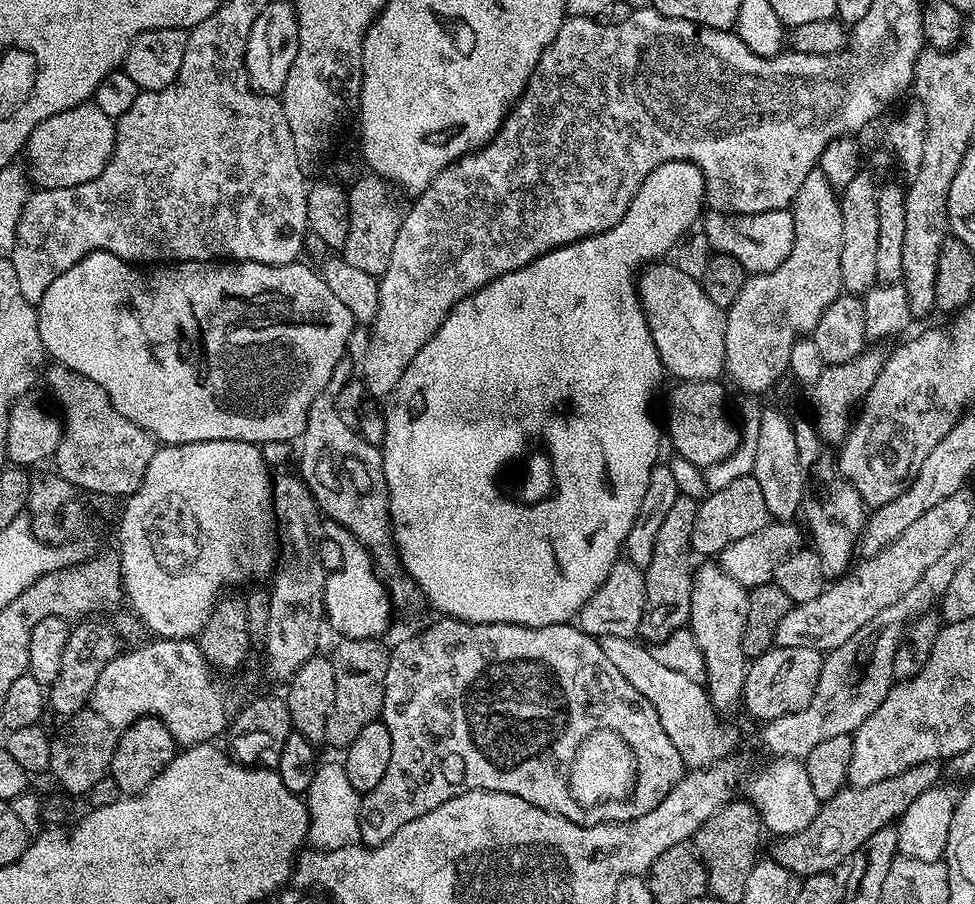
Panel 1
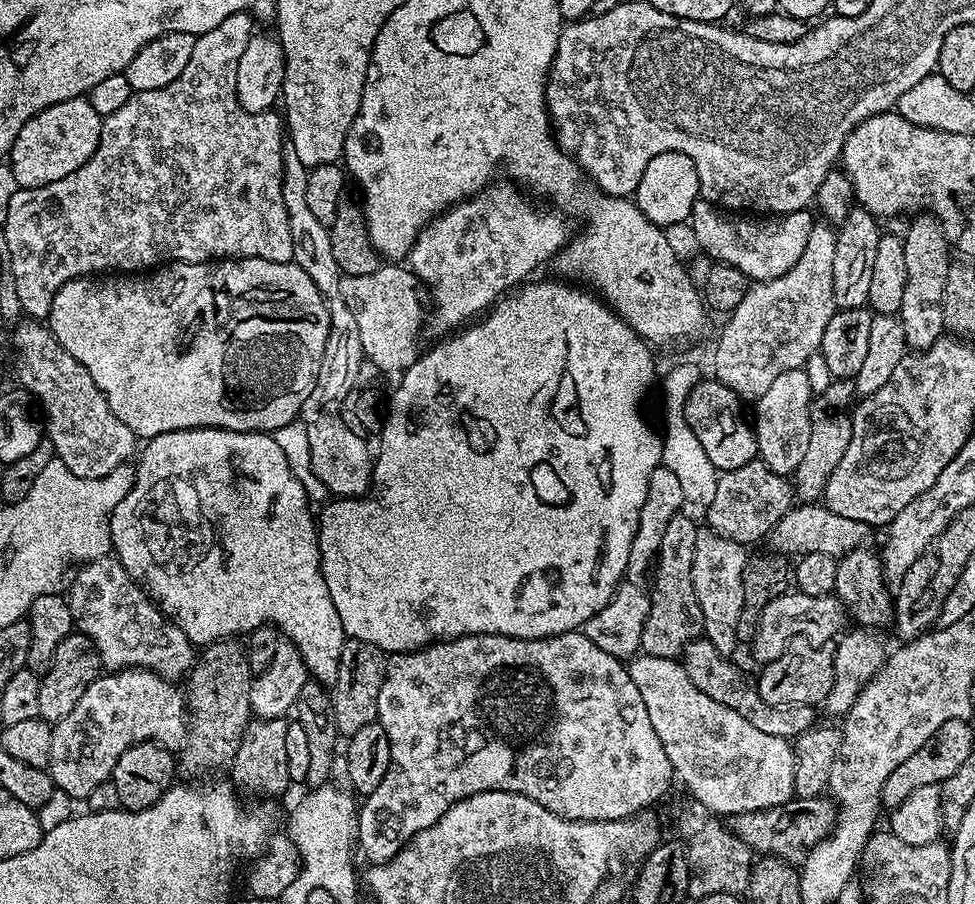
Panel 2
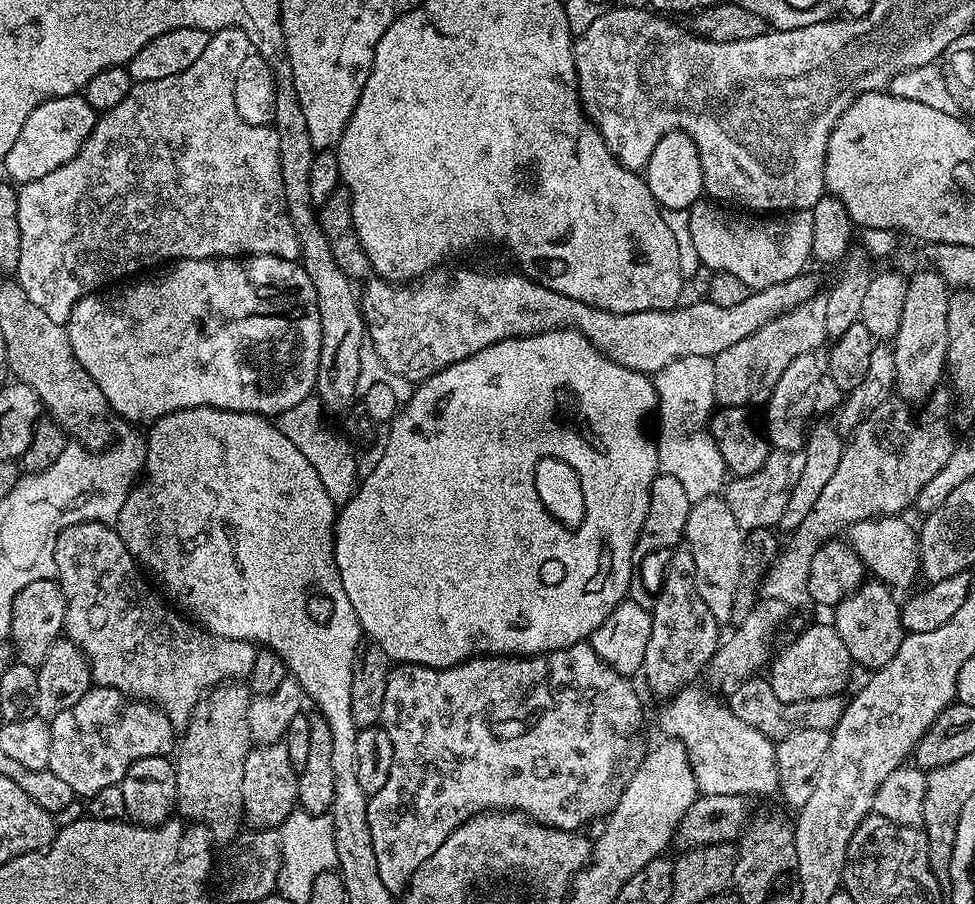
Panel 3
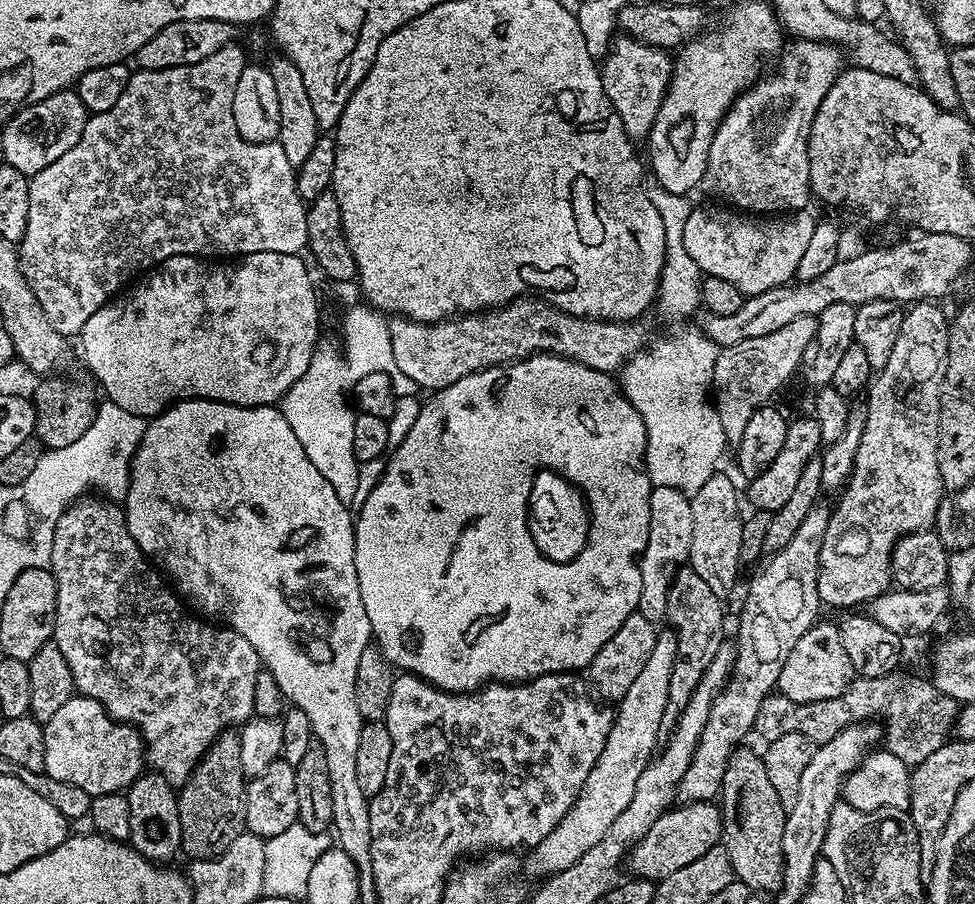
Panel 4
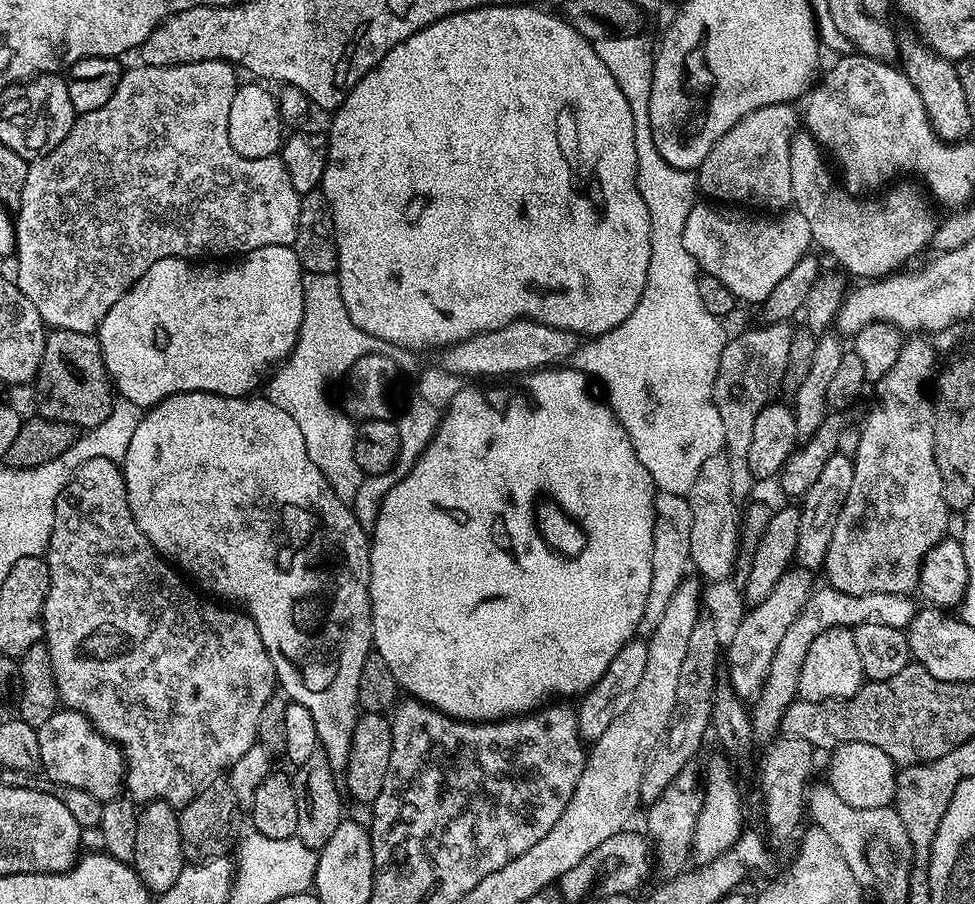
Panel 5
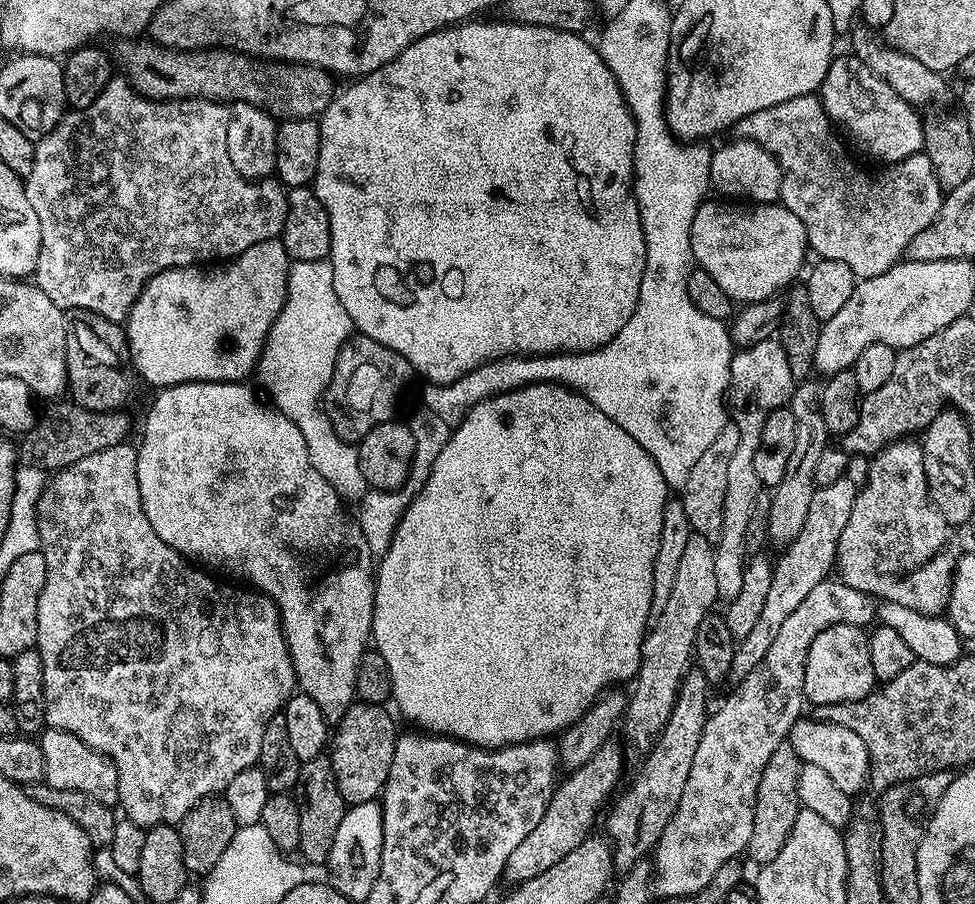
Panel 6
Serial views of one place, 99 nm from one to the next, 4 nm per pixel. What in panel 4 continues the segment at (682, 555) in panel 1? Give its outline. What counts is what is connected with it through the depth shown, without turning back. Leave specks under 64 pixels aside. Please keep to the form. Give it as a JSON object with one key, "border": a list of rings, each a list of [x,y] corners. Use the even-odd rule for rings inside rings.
{"border":[[[691,566],[676,571],[672,585],[668,591],[668,614],[666,617],[671,631],[676,633],[676,657],[674,658],[674,674],[670,674],[670,698],[666,702],[666,714],[662,714],[661,733],[671,734],[680,720],[685,706],[690,702],[698,682],[702,682],[702,674],[706,674],[706,666],[714,662],[714,654],[726,643],[724,636],[724,608],[721,597],[706,586],[703,578]]]}

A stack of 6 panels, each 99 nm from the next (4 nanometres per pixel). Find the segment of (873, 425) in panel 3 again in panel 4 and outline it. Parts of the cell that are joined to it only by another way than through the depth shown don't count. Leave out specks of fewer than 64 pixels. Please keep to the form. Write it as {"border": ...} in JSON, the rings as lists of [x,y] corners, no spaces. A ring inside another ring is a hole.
{"border":[[[827,507],[812,508],[810,514],[806,514],[802,526],[798,526],[794,538],[790,538],[790,542],[786,542],[782,550],[771,553],[771,556],[763,561],[759,569],[761,572],[749,582],[744,605],[740,608],[740,625],[737,626],[734,637],[736,661],[732,673],[729,674],[724,689],[710,706],[710,718],[706,718],[706,726],[694,750],[694,758],[690,766],[686,766],[686,774],[682,774],[682,782],[676,787],[676,795],[683,803],[693,804],[699,800],[715,801],[719,797],[720,784],[726,773],[728,759],[743,741],[740,739],[755,729],[758,706],[762,706],[767,696],[773,695],[778,678],[782,674],[782,666],[786,666],[786,658],[790,658],[790,650],[794,650],[794,646],[798,646],[798,638],[802,638],[802,634],[806,634],[806,630],[810,630],[813,624],[817,623],[819,616],[816,615],[822,611],[818,594],[818,566],[822,554],[822,538],[826,534],[829,515]]]}

